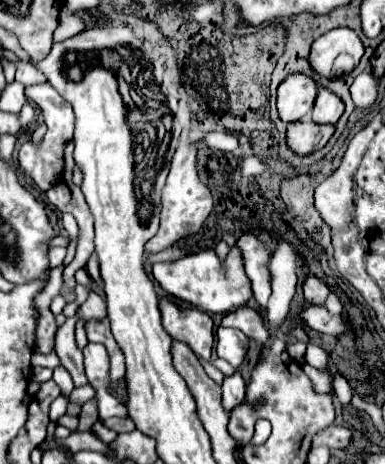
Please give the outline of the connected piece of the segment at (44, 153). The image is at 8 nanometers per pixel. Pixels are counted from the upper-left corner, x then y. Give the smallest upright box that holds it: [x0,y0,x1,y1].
[19,83,93,303]

